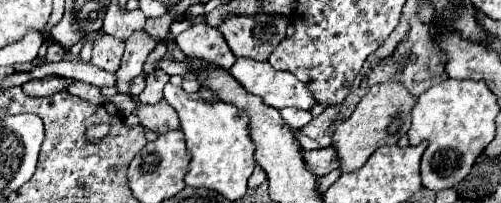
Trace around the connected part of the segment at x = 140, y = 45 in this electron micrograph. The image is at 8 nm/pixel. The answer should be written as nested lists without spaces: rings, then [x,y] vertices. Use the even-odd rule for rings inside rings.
[[[131,35],[125,41],[125,53],[121,59],[121,67],[117,71],[117,89],[119,93],[129,93],[129,81],[143,73],[143,65],[149,53],[159,45],[159,41],[151,35]]]

